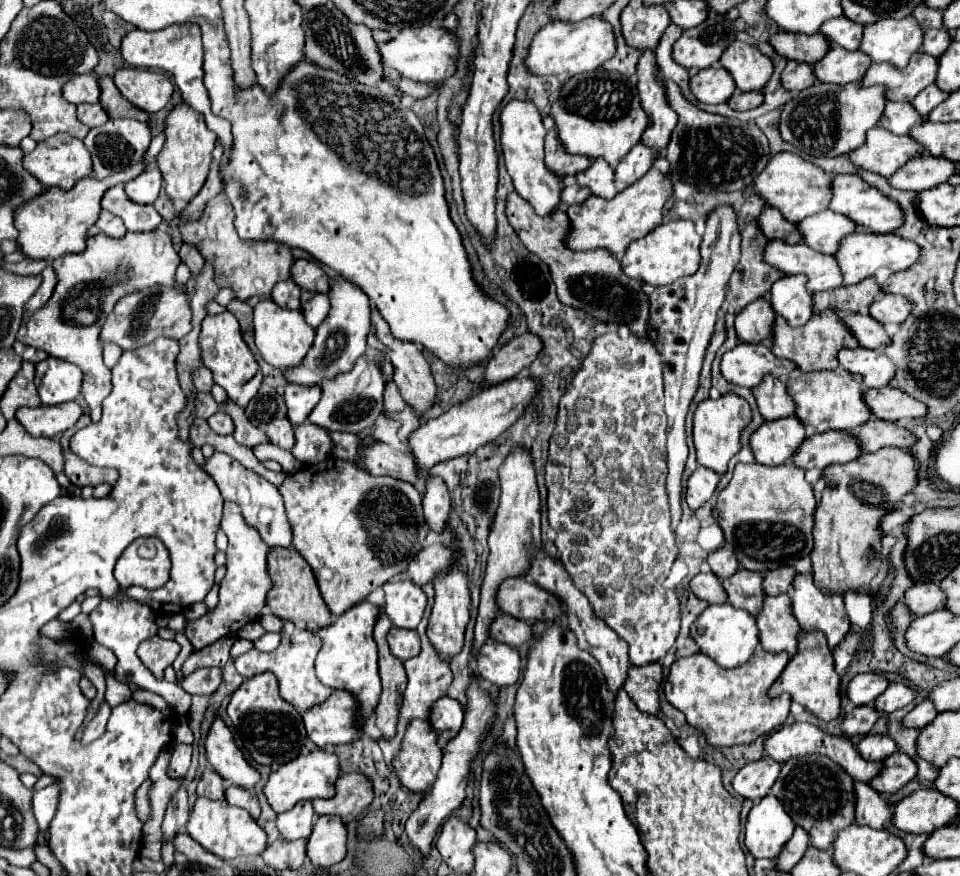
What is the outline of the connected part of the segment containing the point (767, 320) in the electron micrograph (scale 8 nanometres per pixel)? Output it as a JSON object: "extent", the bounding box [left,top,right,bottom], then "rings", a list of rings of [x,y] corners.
{"extent":[736,299,776,343],"rings":[[[756,299],[754,303],[748,303],[738,315],[736,315],[736,333],[744,343],[760,343],[768,337],[772,337],[772,327],[776,321],[776,313],[772,311],[772,305],[766,299]]]}

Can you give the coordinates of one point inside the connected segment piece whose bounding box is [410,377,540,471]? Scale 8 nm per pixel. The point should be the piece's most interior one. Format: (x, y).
(486, 415)

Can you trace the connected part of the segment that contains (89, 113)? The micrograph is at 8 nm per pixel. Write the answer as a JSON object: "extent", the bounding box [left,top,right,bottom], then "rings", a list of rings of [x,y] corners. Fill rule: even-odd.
{"extent":[78,103,108,127],"rings":[[[80,103],[78,105],[78,119],[88,127],[98,127],[98,125],[104,125],[108,121],[108,115],[100,103],[96,103],[96,105],[88,105],[88,103],[82,105]]]}

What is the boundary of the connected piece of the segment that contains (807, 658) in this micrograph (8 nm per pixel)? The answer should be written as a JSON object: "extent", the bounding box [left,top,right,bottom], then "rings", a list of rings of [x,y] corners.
{"extent":[768,633,840,721],"rings":[[[800,633],[798,653],[768,691],[772,697],[782,693],[788,693],[792,701],[804,705],[822,721],[834,721],[840,715],[840,675],[834,671],[834,657],[822,633]]]}

